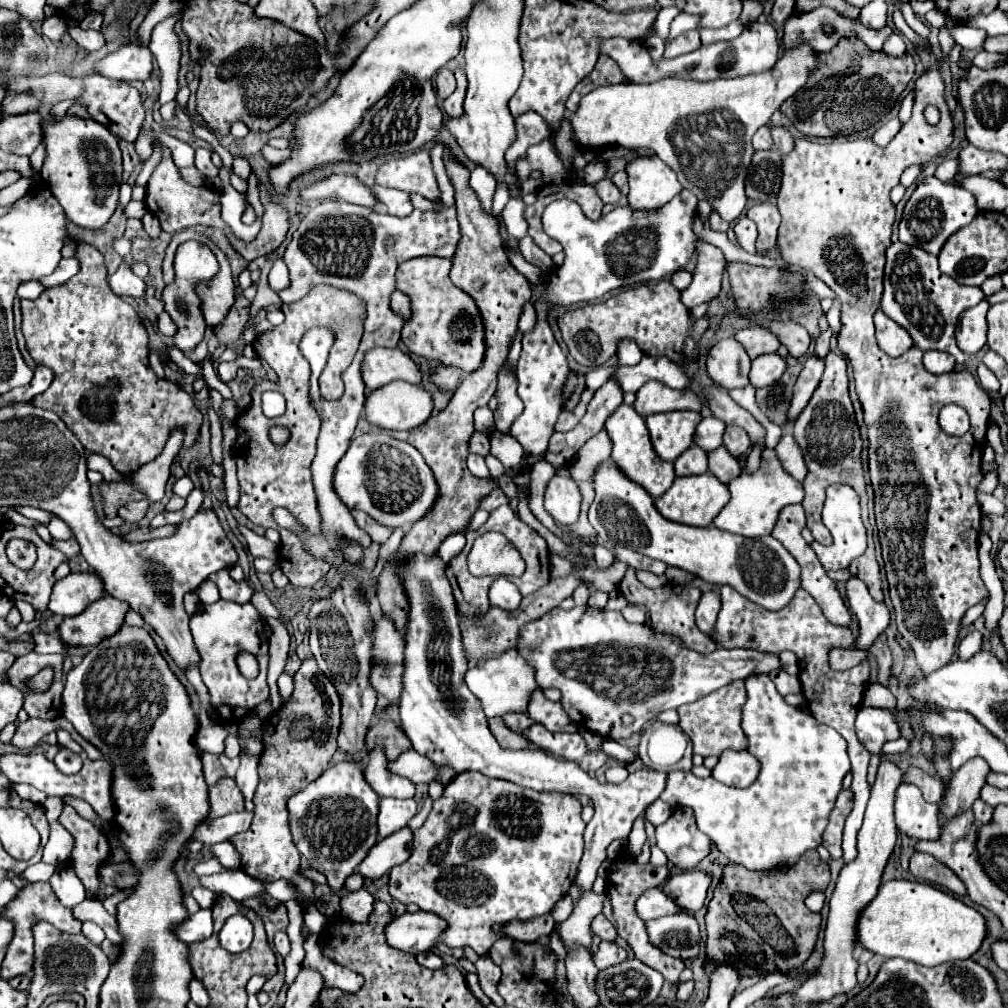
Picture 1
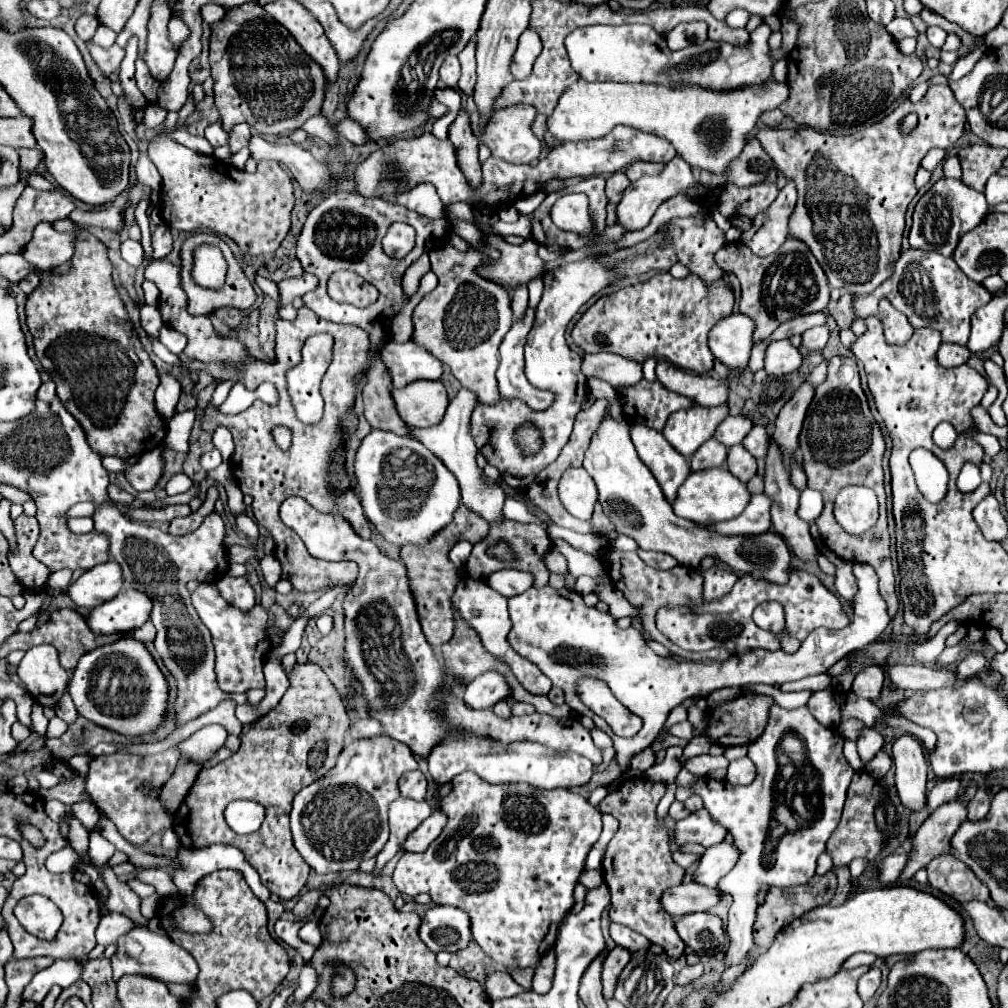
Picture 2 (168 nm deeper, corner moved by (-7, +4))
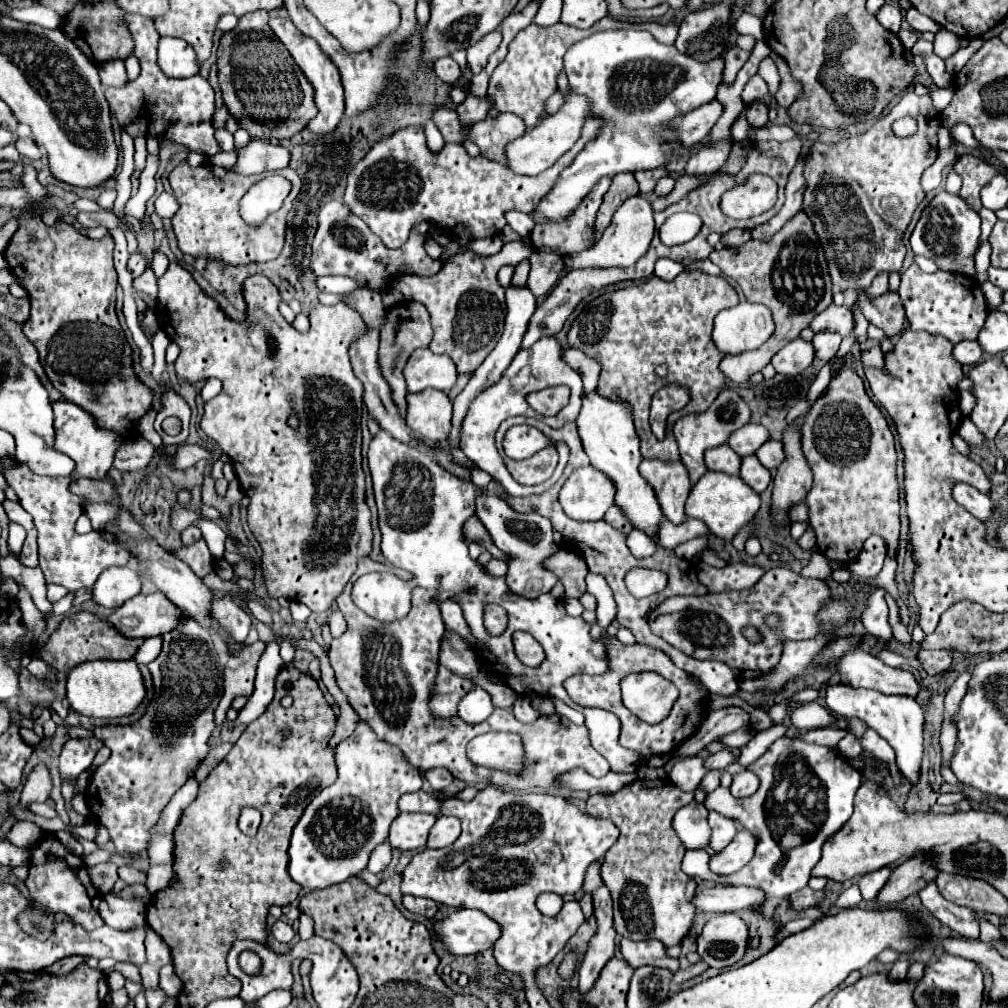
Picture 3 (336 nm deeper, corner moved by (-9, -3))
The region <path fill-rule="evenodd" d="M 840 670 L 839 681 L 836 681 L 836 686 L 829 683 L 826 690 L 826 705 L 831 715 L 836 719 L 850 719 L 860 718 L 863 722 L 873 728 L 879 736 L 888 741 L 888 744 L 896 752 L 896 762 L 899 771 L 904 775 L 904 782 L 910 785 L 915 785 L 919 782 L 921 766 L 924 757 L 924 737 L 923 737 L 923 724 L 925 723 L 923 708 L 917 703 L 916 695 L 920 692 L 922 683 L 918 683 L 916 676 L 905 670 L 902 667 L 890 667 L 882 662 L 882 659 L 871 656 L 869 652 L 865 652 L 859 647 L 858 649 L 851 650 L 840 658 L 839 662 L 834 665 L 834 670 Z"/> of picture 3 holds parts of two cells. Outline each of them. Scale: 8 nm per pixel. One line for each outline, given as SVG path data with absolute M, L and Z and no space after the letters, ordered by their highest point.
M861 647L840 658L834 665L834 670L836 669L840 670L842 676L839 682L852 688L877 690L888 695L909 696L915 699L922 685L910 670L887 666L877 655L871 656Z
M836 681L836 686L829 683L826 690L826 705L836 719L860 718L873 728L879 736L888 741L896 752L899 771L904 775L904 782L915 785L919 782L924 757L923 724L925 723L923 708L914 698L894 696L864 688L852 688L848 684Z

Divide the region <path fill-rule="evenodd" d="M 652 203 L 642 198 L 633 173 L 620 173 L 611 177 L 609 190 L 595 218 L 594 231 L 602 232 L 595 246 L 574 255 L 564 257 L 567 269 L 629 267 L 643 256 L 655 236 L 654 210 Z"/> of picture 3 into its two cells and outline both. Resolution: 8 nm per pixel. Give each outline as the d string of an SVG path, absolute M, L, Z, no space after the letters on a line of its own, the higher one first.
M620 173L611 177L609 190L603 196L603 202L595 218L594 231L602 232L610 225L618 207L630 197L639 193L639 186L633 173Z
M636 193L634 197L625 200L614 213L610 225L606 227L604 234L601 236L602 238L595 241L595 246L580 253L564 257L566 270L629 267L636 264L636 261L648 251L648 247L655 236L655 213L652 209L652 203L646 198L642 198L640 193Z

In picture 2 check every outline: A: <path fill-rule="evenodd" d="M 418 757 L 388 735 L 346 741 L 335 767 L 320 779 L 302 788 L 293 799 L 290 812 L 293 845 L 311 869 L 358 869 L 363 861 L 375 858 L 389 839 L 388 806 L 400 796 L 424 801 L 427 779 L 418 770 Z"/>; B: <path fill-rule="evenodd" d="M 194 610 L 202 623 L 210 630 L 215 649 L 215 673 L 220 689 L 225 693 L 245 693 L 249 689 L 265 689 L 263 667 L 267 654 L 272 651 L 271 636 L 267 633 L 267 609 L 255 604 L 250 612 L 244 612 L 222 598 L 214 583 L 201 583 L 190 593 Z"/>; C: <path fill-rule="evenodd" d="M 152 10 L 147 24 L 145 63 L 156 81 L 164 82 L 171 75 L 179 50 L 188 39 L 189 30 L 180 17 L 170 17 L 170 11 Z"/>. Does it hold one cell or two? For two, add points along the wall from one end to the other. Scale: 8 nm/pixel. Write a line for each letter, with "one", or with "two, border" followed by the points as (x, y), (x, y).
A: two, border (417, 770), (406, 771), (399, 778), (398, 790), (401, 795)
B: one
C: two, border (169, 16), (166, 22), (166, 34), (168, 39), (179, 49)

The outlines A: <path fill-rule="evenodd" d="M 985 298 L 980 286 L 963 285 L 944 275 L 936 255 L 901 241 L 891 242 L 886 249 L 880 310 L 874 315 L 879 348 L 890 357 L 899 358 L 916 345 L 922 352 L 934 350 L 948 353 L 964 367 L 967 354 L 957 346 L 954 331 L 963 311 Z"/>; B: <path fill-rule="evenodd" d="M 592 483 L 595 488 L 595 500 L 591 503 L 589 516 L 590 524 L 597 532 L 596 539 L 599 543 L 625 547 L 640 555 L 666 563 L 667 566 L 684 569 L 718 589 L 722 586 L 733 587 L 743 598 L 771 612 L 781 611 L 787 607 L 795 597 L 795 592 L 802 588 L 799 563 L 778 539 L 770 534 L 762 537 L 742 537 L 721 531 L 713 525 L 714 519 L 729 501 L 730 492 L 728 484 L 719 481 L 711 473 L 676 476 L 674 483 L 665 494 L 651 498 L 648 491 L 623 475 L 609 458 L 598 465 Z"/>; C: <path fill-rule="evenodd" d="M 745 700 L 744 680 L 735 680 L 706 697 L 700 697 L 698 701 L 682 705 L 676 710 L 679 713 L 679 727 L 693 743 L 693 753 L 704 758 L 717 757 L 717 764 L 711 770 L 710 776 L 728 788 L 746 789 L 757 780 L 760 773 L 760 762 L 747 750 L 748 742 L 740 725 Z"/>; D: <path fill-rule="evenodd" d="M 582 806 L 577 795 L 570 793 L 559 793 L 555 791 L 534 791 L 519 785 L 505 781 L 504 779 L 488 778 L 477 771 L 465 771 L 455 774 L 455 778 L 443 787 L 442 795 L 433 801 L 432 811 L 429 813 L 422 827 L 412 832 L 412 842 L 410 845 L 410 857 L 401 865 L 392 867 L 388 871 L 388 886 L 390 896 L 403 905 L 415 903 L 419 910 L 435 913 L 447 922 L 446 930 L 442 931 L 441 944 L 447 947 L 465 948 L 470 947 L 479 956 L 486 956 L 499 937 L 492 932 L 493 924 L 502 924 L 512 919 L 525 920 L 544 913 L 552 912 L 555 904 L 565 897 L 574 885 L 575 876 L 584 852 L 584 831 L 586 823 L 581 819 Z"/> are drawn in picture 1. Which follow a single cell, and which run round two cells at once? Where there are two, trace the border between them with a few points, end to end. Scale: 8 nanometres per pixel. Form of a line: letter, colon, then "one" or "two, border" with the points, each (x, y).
A: two, border (880, 310), (894, 320), (908, 334), (914, 344)
B: two, border (654, 498), (653, 505), (669, 520), (694, 526), (712, 524)
C: two, border (746, 748), (724, 749), (717, 757)
D: one

